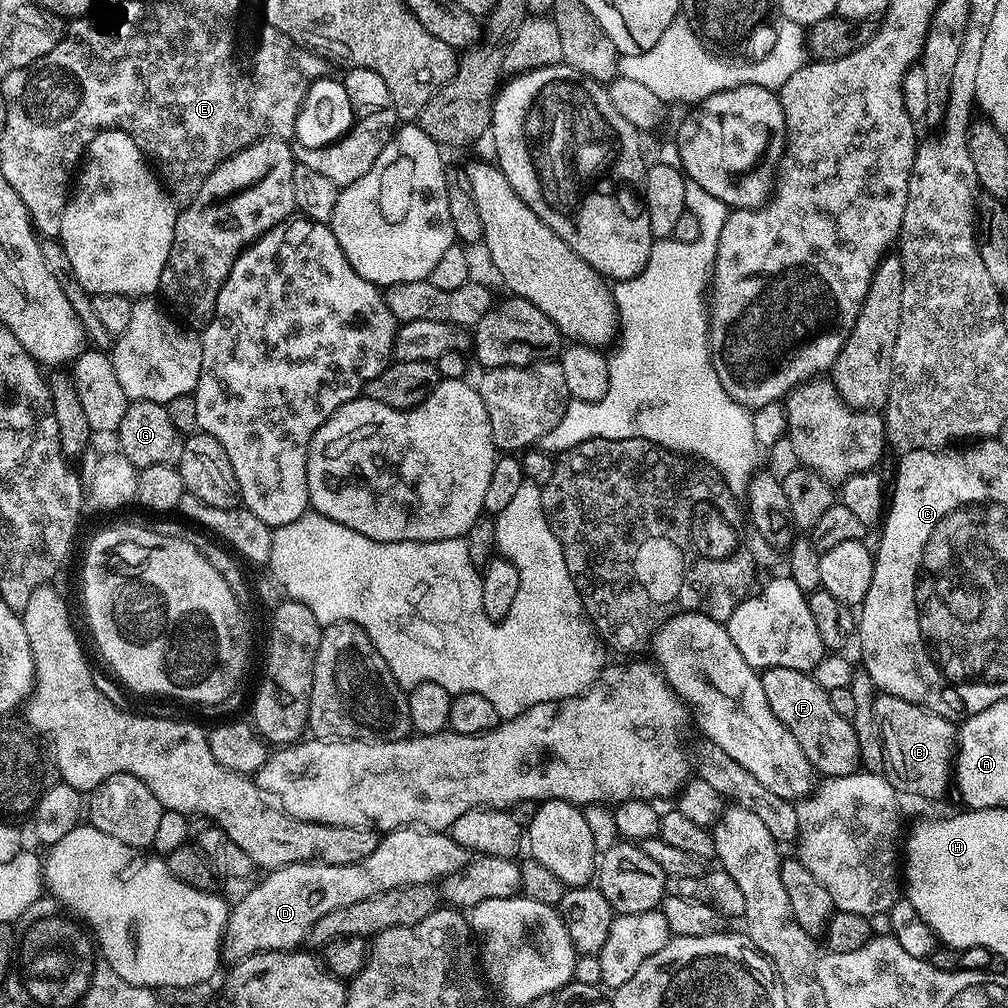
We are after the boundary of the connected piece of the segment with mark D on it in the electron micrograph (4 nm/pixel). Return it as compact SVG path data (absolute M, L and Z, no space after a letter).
M416 826L395 828L393 832L383 833L380 844L362 862L354 862L346 866L333 864L291 864L285 868L269 871L261 884L256 884L237 904L231 905L228 913L228 926L224 931L222 956L225 961L245 960L259 952L286 952L296 950L308 939L308 931L326 914L338 910L342 906L350 906L354 902L362 902L362 898L374 898L374 894L382 894L386 890L394 890L407 884L436 884L444 877L460 872L470 863L470 854L450 834L440 830L421 830Z

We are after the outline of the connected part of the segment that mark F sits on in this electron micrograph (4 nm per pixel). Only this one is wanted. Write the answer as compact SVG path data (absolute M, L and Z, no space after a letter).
M765 668L759 675L770 710L774 710L778 722L794 734L794 742L802 746L802 754L806 754L821 777L845 776L857 771L856 735L852 721L841 718L834 706L830 706L828 692L818 686L815 675L785 668Z

